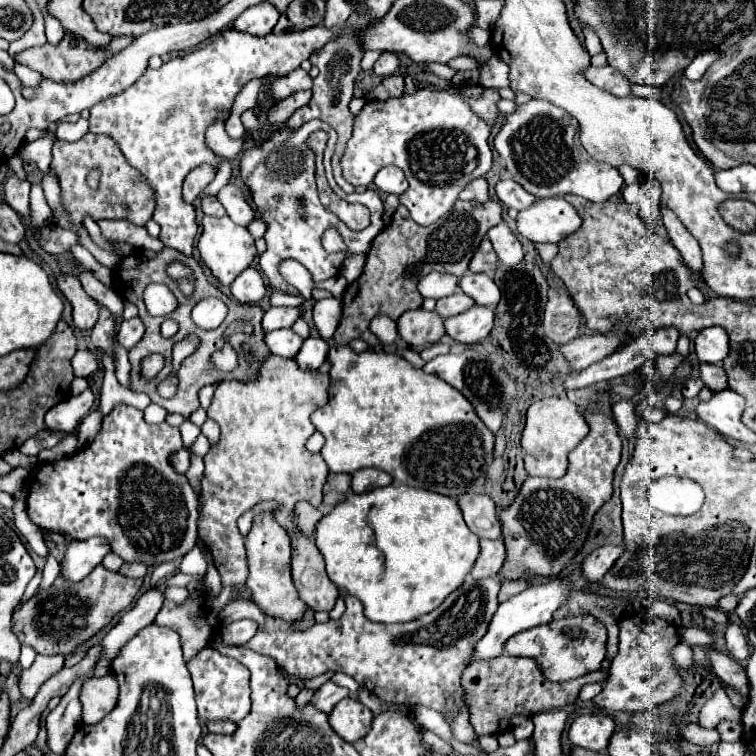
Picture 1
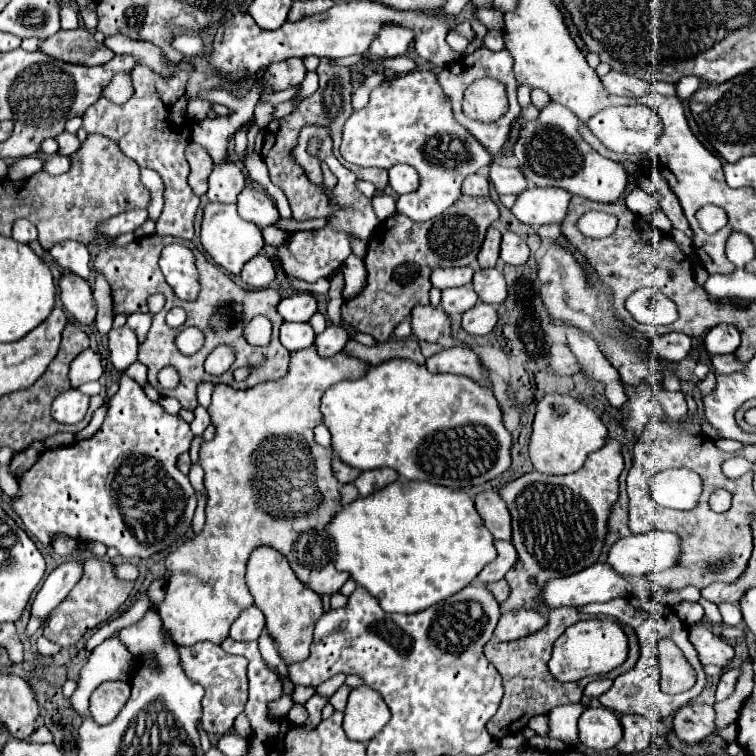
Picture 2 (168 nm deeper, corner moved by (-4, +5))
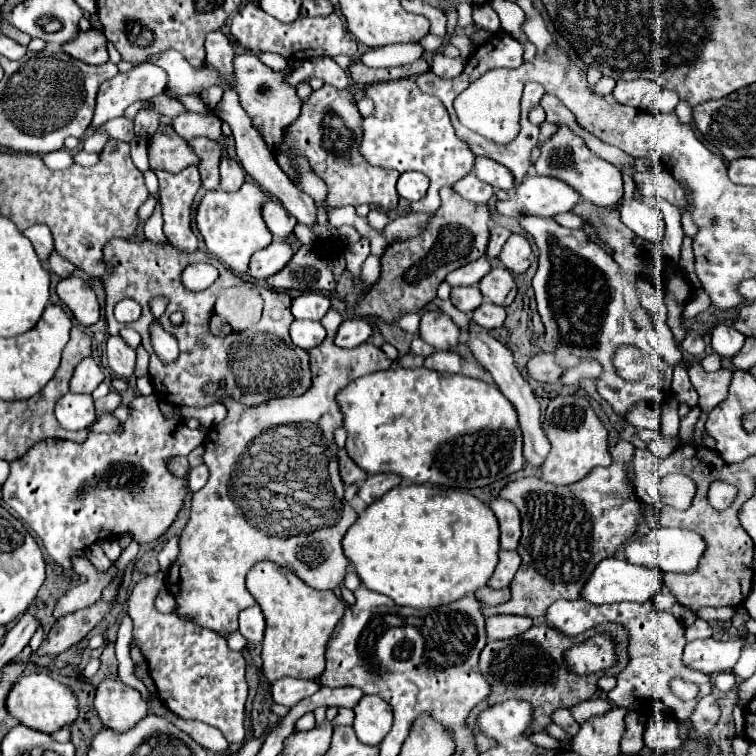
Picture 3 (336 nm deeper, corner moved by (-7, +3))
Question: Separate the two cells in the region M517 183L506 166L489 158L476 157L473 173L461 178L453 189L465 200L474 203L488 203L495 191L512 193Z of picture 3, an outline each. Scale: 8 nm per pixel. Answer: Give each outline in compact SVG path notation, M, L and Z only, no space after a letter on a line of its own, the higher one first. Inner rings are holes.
M476 157L473 174L486 184L490 184L495 191L504 190L512 193L517 185L513 174L509 173L506 166L489 158Z
M473 173L461 178L454 184L453 189L465 200L474 203L488 203L491 196L495 194L490 184L478 179Z

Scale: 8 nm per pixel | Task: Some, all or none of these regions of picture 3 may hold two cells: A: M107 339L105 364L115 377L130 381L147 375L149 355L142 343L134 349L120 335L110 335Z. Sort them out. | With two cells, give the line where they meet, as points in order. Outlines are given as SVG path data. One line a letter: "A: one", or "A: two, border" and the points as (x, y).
A: two, border (135, 348), (136, 363), (132, 374), (133, 377)

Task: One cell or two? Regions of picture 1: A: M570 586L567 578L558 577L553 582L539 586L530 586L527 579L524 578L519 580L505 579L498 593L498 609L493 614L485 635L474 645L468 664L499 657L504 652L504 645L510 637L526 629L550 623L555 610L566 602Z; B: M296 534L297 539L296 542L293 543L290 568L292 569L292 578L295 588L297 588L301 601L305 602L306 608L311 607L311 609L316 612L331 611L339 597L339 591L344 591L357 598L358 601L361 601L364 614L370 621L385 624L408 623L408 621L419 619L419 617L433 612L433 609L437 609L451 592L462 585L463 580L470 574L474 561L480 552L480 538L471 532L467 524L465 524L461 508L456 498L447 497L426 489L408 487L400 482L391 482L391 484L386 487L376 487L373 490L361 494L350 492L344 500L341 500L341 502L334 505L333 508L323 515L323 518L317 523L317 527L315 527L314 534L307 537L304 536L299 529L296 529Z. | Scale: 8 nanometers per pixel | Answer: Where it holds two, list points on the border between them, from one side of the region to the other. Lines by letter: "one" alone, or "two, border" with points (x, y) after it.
A: two, border (528, 584), (522, 591), (499, 602)
B: two, border (314, 534), (315, 546), (324, 562), (326, 575), (339, 590)

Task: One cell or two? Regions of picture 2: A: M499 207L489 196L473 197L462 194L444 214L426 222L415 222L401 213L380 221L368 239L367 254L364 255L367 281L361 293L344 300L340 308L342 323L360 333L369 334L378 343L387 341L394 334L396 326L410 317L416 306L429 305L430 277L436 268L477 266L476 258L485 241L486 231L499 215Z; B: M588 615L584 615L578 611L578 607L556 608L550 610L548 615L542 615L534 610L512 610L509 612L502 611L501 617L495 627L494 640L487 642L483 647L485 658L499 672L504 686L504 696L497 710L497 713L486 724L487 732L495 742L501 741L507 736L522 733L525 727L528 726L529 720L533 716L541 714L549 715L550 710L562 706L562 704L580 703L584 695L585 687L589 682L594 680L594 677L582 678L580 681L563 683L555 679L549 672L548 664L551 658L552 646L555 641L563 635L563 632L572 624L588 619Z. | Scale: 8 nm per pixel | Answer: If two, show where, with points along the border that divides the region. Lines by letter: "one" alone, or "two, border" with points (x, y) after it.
A: one
B: two, border (547, 616), (544, 625), (528, 635), (509, 641), (495, 639)

